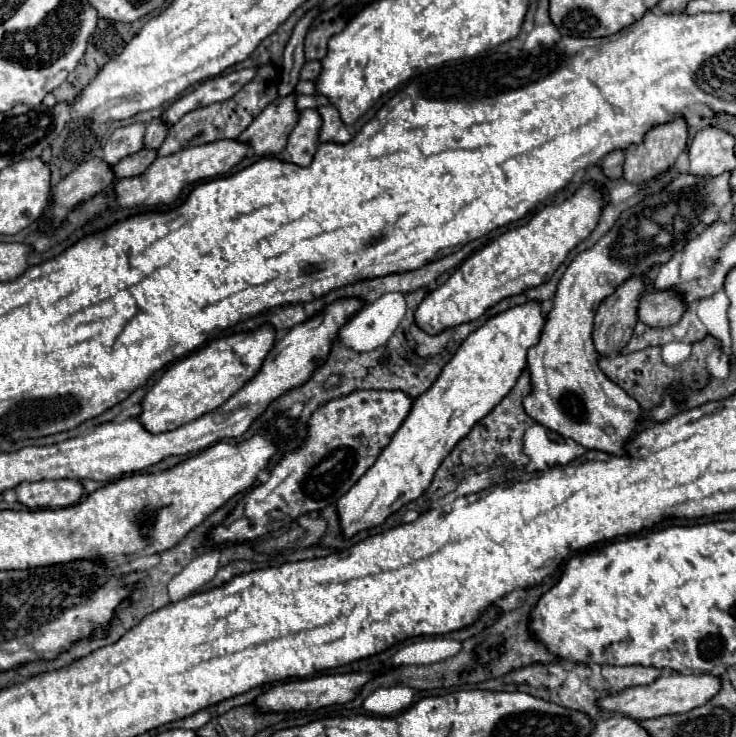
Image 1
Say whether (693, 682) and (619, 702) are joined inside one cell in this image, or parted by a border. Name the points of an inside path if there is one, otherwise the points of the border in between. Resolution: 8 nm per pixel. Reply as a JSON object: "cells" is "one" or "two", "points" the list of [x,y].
{"cells":"one","points":[[671,687],[666,693],[623,707]]}

